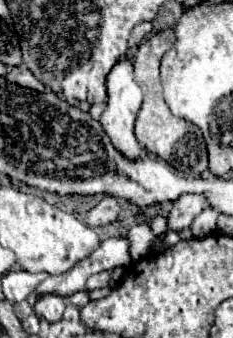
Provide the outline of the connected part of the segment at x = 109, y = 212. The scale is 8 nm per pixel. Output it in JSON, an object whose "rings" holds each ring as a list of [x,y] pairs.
{"rings":[[[105,196],[97,206],[93,206],[87,214],[85,214],[85,222],[89,226],[105,226],[117,220],[119,214],[119,202],[115,196]]]}

